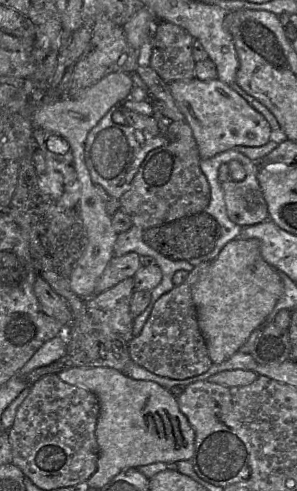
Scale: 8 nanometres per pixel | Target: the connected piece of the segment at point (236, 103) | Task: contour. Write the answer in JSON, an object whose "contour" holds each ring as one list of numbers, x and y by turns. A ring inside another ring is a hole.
{"contour":[[193,78,168,84,185,121,192,129,201,159,213,157,238,145,263,146,271,140,272,129,264,116,230,85,219,79,203,81]]}

